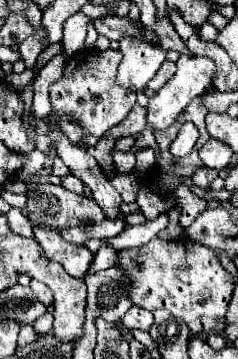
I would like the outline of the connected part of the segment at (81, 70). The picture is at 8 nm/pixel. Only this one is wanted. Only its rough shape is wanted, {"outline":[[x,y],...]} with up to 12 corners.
{"outline":[[91,48],[51,84],[55,110],[101,138],[135,92],[117,84],[121,50]]}

